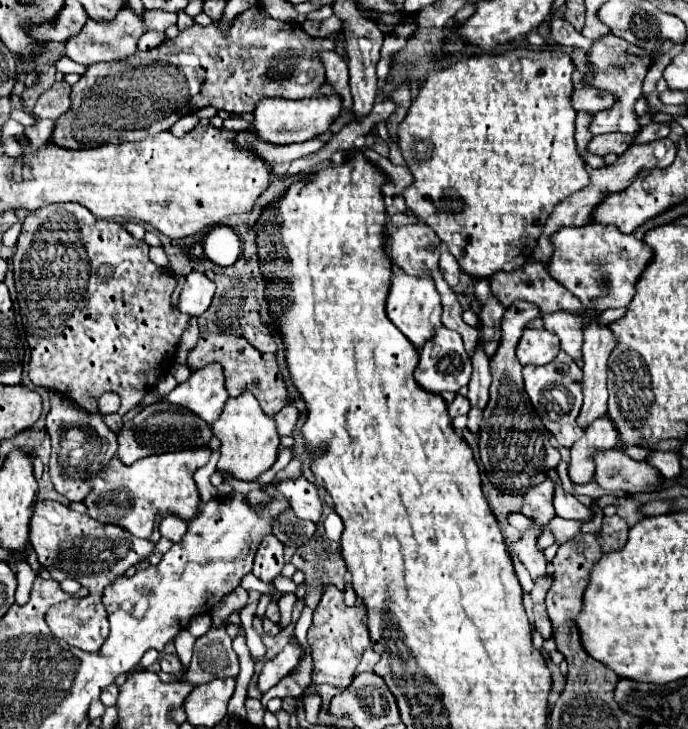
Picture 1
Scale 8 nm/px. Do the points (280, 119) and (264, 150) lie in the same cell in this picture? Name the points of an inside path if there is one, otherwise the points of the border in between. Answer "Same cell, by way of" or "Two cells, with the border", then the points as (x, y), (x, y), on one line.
Two cells, with the border (255, 135), (258, 139), (264, 140), (265, 142), (273, 143), (274, 145), (291, 145), (296, 143), (303, 143), (315, 139), (316, 137), (319, 137)

